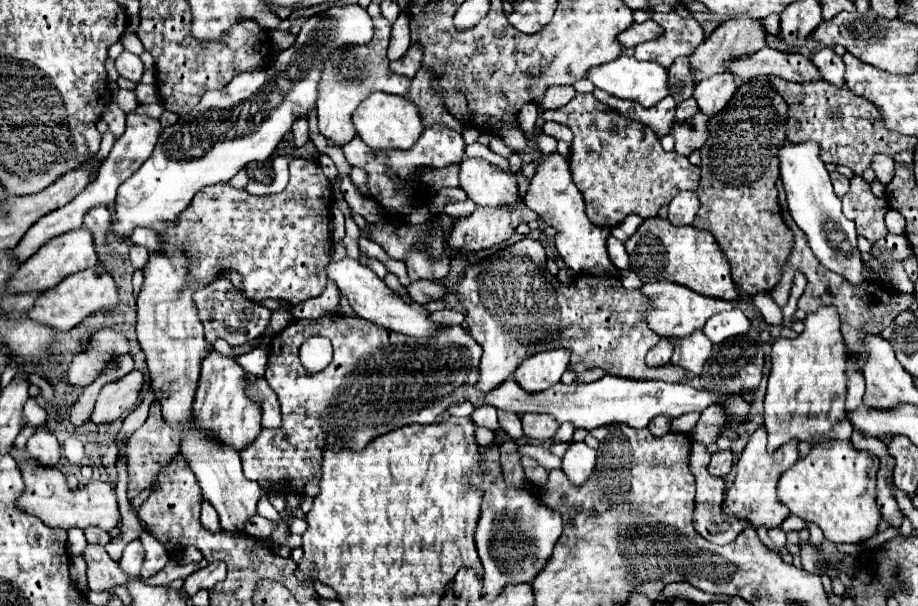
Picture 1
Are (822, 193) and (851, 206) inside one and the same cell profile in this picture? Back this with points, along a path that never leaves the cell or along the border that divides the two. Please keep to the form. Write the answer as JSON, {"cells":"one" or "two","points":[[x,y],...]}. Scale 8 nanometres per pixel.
{"cells":"two","points":[[841,199],[842,212],[848,220],[852,220],[852,222],[855,224],[857,237]]}

